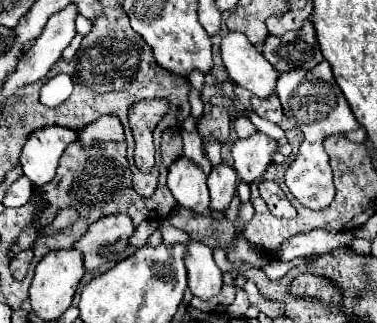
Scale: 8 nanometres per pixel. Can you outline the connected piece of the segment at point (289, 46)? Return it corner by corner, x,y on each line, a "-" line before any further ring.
303,22
303,28
297,32
287,32
283,36
269,36
263,46
263,56
275,66
279,72
289,70
311,70
319,62
323,62
323,54
317,42
317,34
313,22

